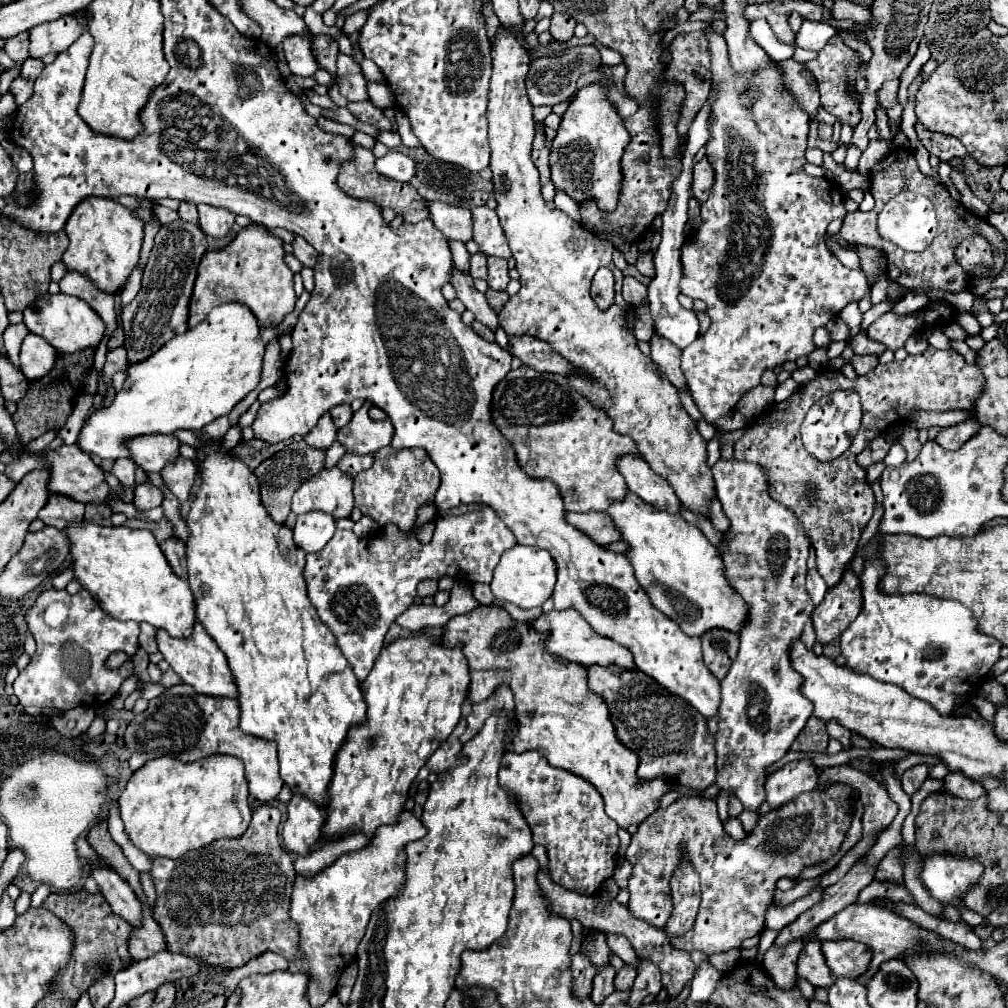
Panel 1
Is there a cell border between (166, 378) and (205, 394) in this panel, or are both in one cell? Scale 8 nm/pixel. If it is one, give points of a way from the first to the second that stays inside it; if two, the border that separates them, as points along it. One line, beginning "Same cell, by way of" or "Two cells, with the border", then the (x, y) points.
Same cell, by way of (203, 395)

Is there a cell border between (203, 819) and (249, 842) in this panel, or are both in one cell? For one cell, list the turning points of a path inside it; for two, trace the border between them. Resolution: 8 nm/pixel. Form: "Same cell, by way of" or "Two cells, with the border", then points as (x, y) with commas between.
Two cells, with the border (154, 858), (167, 857), (168, 859), (179, 859), (188, 851), (201, 849), (211, 845), (218, 839), (239, 837), (247, 831), (252, 818), (252, 811)

